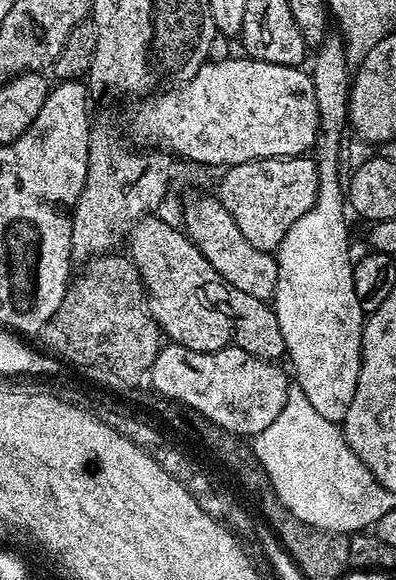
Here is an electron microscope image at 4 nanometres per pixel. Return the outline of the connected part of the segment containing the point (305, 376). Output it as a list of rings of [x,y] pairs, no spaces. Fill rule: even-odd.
[[[329,31],[314,54],[310,73],[318,104],[319,128],[312,157],[318,168],[318,196],[314,207],[290,226],[274,252],[278,280],[272,307],[278,316],[287,361],[290,360],[294,370],[294,382],[321,416],[338,424],[344,420],[357,390],[366,321],[366,312],[354,289],[355,263],[350,254],[346,192],[342,178],[340,182],[340,152],[344,128],[348,126],[352,74],[348,72],[346,44],[339,31]]]

